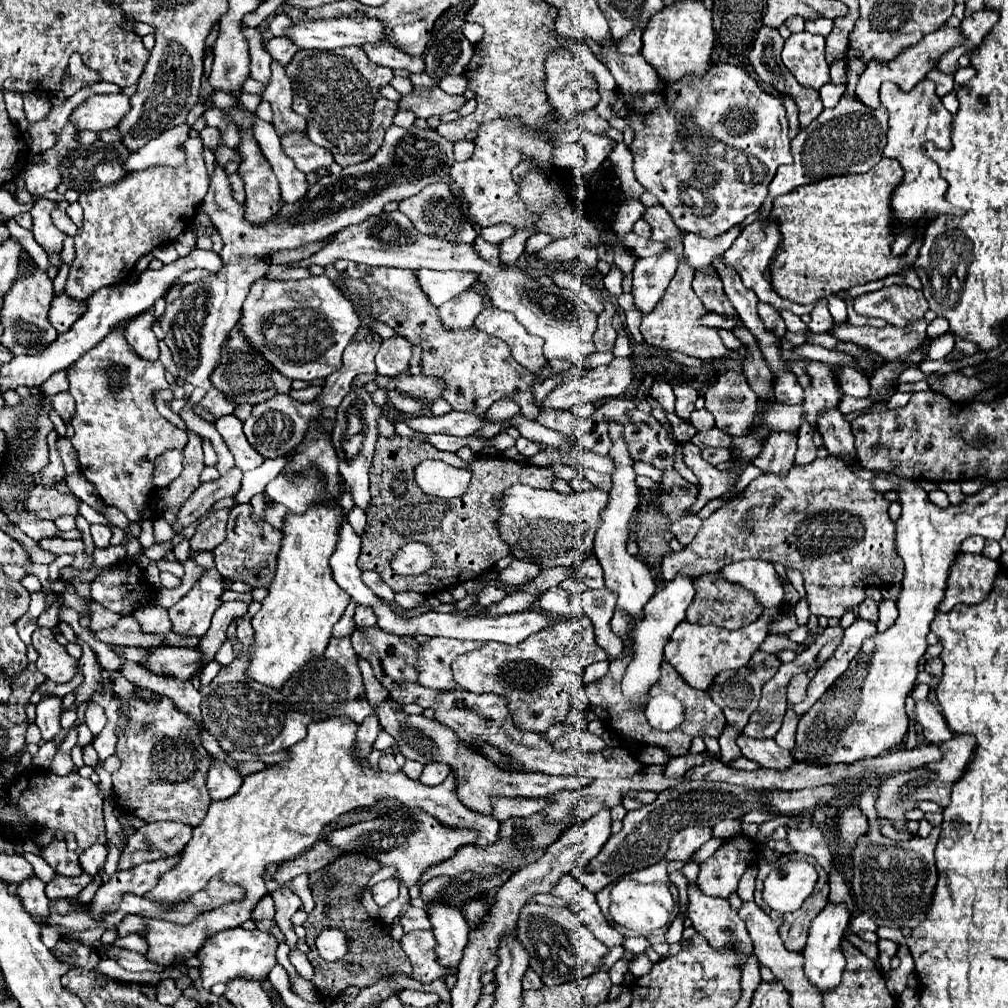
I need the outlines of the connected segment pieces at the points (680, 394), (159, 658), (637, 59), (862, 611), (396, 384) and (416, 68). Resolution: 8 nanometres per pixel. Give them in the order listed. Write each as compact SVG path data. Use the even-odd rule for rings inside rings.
M681 383L673 384L672 388L676 397L675 413L677 413L677 417L683 421L689 421L687 415L691 415L691 411L695 411L695 399L699 396L697 390Z
M155 647L147 651L149 655L141 665L155 675L175 679L191 677L201 661L201 653L195 647Z
M605 39L601 45L601 51L597 53L597 59L607 65L611 75L617 81L617 87L621 93L649 93L655 89L657 73L643 61L643 55L637 51L633 55L623 55L617 51L615 39Z
M865 599L859 605L859 615L861 615L861 619L867 619L871 623L877 623L877 619L879 619L879 615L877 615L877 603L873 599Z
M375 375L373 381L377 383L377 387L385 389L385 391L401 391L407 393L411 397L417 397L421 401L429 399L435 401L437 397L441 397L441 393L447 389L447 383L443 379L435 379L435 377L423 377L423 375L399 375L399 377L383 377L383 375Z
M389 43L383 45L365 45L363 51L367 53L367 57L383 67L391 67L391 69L407 69L411 73L423 73L425 71L425 63L423 57L411 57L399 49L395 49Z

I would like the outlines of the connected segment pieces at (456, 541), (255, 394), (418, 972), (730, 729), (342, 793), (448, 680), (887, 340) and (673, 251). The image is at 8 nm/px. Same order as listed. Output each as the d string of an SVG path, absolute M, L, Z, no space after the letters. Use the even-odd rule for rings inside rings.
M379 435L377 443L375 443L375 455L373 455L373 465L371 465L371 505L369 505L369 513L367 513L367 529L363 535L363 547L361 547L361 555L359 555L359 569L371 569L377 571L381 575L381 579L395 591L417 591L417 593L437 593L449 587L457 587L463 581L481 577L483 573L491 571L495 567L495 563L501 557L507 557L507 545L499 539L499 529L497 529L497 519L499 519L499 509L497 509L497 501L503 495L503 491L515 483L523 483L529 487L537 487L537 489L551 489L551 481L555 479L551 469L547 467L537 467L537 465L529 465L529 463L517 463L511 461L503 455L497 457L477 457L471 463L471 471L473 471L473 479L471 485L467 489L467 493L459 499L439 499L439 497L431 497L427 493L423 493L417 483L415 483L415 467L425 461L425 459L439 459L445 461L453 467L465 467L465 463L459 459L457 453L449 453L449 451L439 451L437 447L433 447L431 443L425 445L415 445L409 437L383 437ZM395 473L403 473L405 483L407 483L407 495L395 501L395 497L391 495L391 483ZM411 541L419 541L429 545L431 549L435 549L435 565L427 571L421 573L419 577L399 577L393 569L391 569L391 557L393 553L397 553L397 549L401 549L403 545L411 543Z
M239 325L231 331L231 339L227 341L225 349L223 349L223 357L221 357L221 365L215 369L211 381L217 389L225 391L227 395L231 395L235 399L235 403L251 403L257 405L261 401L271 399L277 393L289 393L291 391L291 381L287 377L283 377L281 373L277 373L247 341L245 337L237 331Z
M411 931L405 933L401 939L403 951L407 953L411 965L413 965L413 979L421 983L431 983L435 979L441 979L443 975L455 975L455 969L443 969L437 963L437 953L435 953L435 937L433 931Z
M759 651L759 653L755 653L755 657L751 657L751 661L749 661L745 667L735 669L735 671L721 671L721 673L715 677L715 681L713 681L715 685L711 685L709 695L711 695L711 699L723 709L725 719L727 719L727 725L725 725L721 737L719 737L721 755L723 755L721 761L723 761L723 763L729 763L729 761L733 761L735 757L741 755L739 747L735 745L737 731L741 731L741 729L747 725L749 715L757 709L757 703L759 703L759 699L761 699L761 689L763 689L765 681L771 679L771 677L777 673L779 665L781 665L781 661L777 659L777 655L763 655L763 651Z
M349 717L313 721L307 727L307 737L287 751L287 759L271 763L263 771L243 777L243 785L235 795L223 801L211 801L209 813L201 825L193 829L193 837L185 845L179 865L173 871L161 875L155 889L147 893L149 899L177 903L185 901L195 891L205 889L213 877L219 877L229 885L243 887L247 891L245 901L201 913L189 925L129 915L117 927L119 937L145 931L149 945L147 959L161 965L173 965L175 955L193 957L203 947L207 937L215 935L217 931L239 927L243 921L251 919L253 907L263 895L267 895L263 881L265 863L281 863L297 857L299 853L311 849L327 823L347 811L369 807L379 799L393 797L407 807L419 807L431 813L449 827L475 829L479 833L475 847L487 847L499 839L499 823L493 817L475 813L459 801L455 793L455 773L449 773L441 785L427 787L423 783L411 781L403 771L375 771L367 759L358 765L354 753L357 729L359 725L355 725L355 721Z
M431 637L427 643L421 645L421 651L417 655L417 681L423 687L429 687L433 691L453 691L457 685L451 677L451 661L465 653L479 649L481 641L459 641L459 639L447 639L447 637Z
M919 319L913 321L911 325L905 327L895 327L895 325L885 325L881 329L877 327L853 327L847 323L839 323L831 335L841 341L851 341L857 345L865 345L871 351L879 353L887 361L893 359L903 359L907 357L915 347L923 343L927 337L927 321Z
M683 233L667 241L669 249L661 255L637 259L633 269L633 303L641 315L651 313L659 299L663 297L671 277L675 275L679 253L683 253Z

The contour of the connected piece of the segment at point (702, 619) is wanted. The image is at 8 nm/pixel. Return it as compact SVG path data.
M705 573L695 579L695 601L687 609L687 621L697 625L717 625L723 629L741 629L759 619L759 603L749 589L741 585L725 585L727 581L719 573Z

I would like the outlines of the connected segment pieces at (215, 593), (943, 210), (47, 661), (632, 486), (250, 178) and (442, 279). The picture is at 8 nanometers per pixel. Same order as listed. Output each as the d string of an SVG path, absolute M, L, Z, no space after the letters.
M199 553L197 557L193 557L193 561L205 567L205 575L179 603L175 603L169 609L171 631L183 637L205 635L205 631L211 625L211 617L215 609L221 605L219 597L225 591L211 553Z
M923 79L921 83L917 83L909 93L903 93L901 89L897 89L895 85L883 85L881 87L881 105L887 109L889 115L889 131L887 131L887 147L883 151L883 157L891 157L897 159L899 165L903 167L905 175L901 179L901 183L893 189L893 199L891 199L891 213L893 213L893 227L895 227L895 239L891 243L891 251L895 257L903 255L909 245L915 241L917 237L917 227L919 223L929 223L939 215L955 215L955 213L963 213L959 207L953 207L945 195L947 195L947 181L941 177L939 173L939 165L927 157L923 153L923 145L925 143L935 143L937 149L949 149L951 147L951 113L943 107L941 99L935 95L935 85L929 79Z
M37 629L33 633L33 645L39 653L37 669L55 683L67 683L73 679L77 659L73 659L63 645L57 643L51 629Z
M609 423L609 437L611 437L611 453L609 457L615 463L615 471L611 473L611 491L609 491L609 501L607 501L607 509L603 509L603 517L601 517L601 525L597 529L595 535L595 547L593 553L597 557L597 561L603 567L605 573L605 587L617 593L617 607L625 609L633 619L631 623L635 623L637 619L643 617L643 607L645 603L655 595L655 581L651 577L651 571L647 569L647 565L643 561L639 561L637 557L627 553L627 543L631 539L631 521L633 521L633 511L637 509L639 503L639 487L635 483L635 471L633 471L633 459L627 453L627 445L623 441L623 425L619 423Z
M239 105L233 109L229 109L229 119L235 121L239 127L241 127L241 145L239 145L239 153L243 157L243 163L239 165L239 175L243 177L245 181L245 191L247 191L247 201L245 201L245 219L251 221L251 223L265 223L265 221L271 221L279 207L281 207L281 193L279 193L279 183L271 171L271 165L269 161L263 157L263 153L259 151L259 145L257 141L253 139L253 133L251 133L251 111L247 111L243 105L239 109Z
M417 269L415 271L419 287L427 295L427 299L439 307L449 299L461 295L477 281L473 273L467 271L431 271L431 269Z

